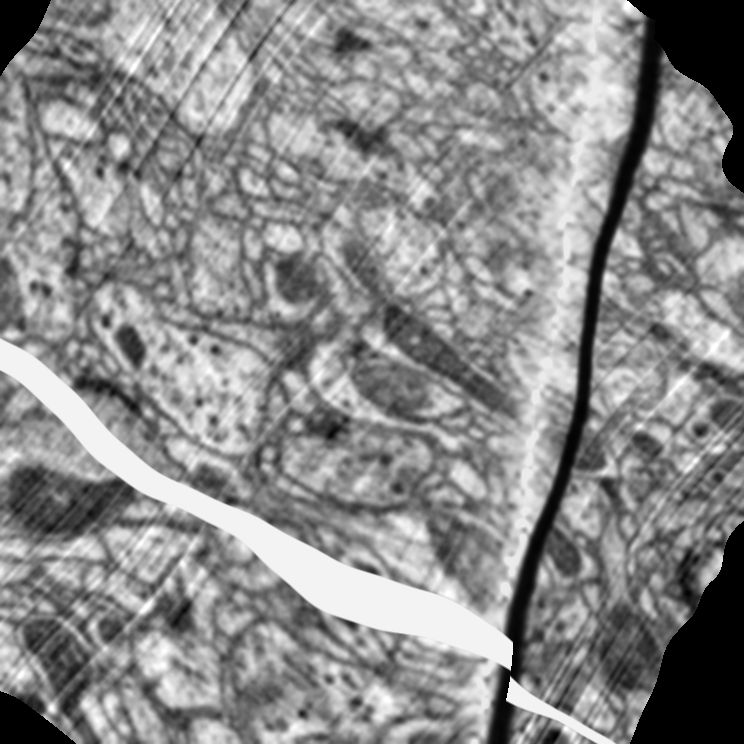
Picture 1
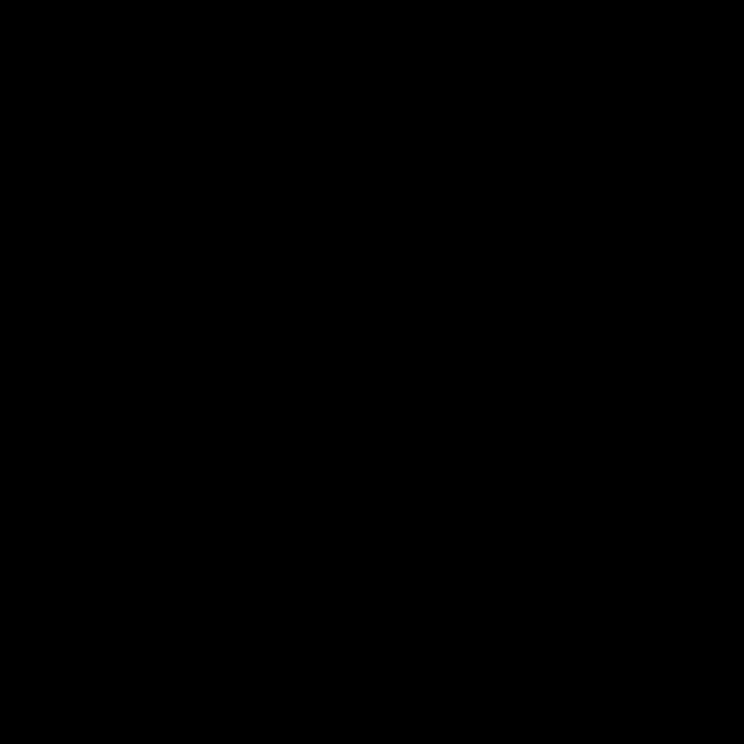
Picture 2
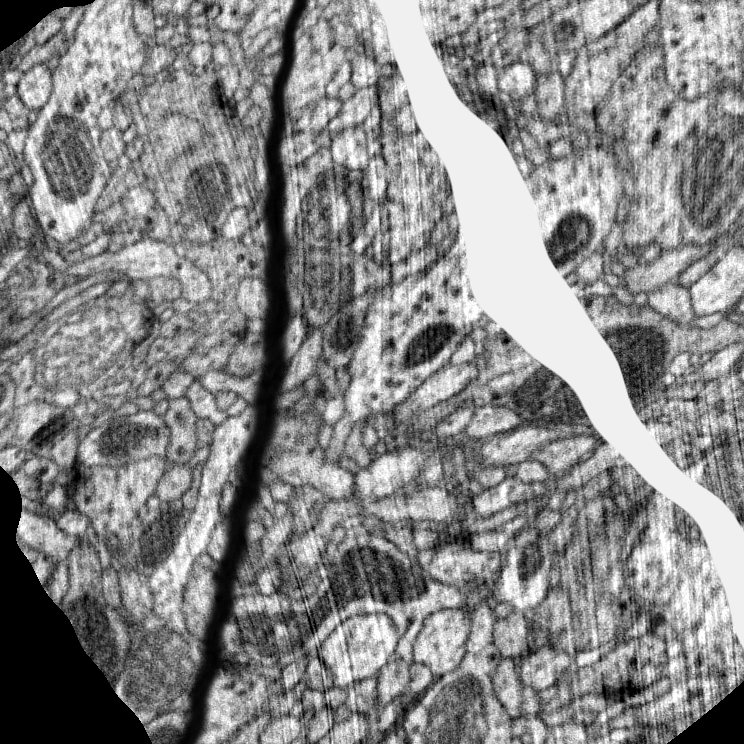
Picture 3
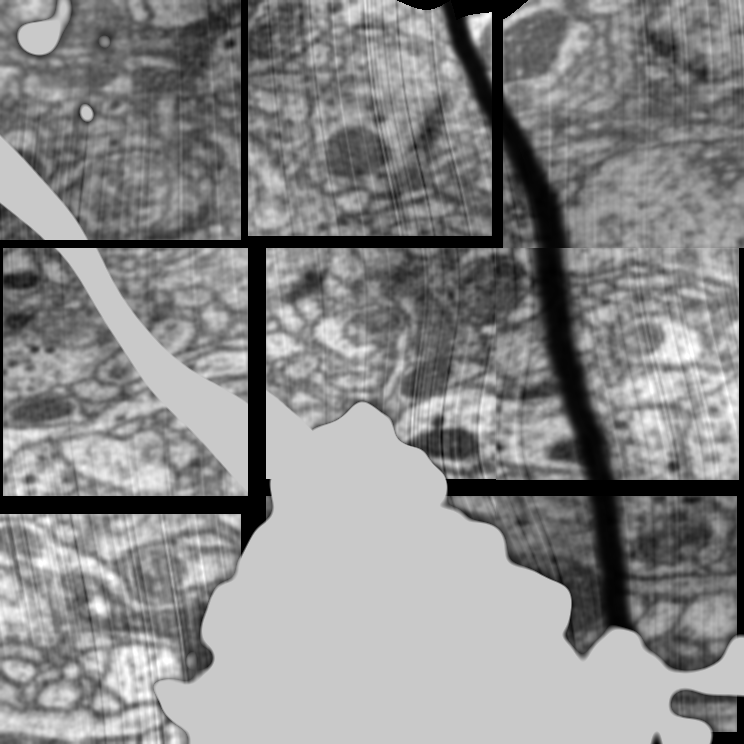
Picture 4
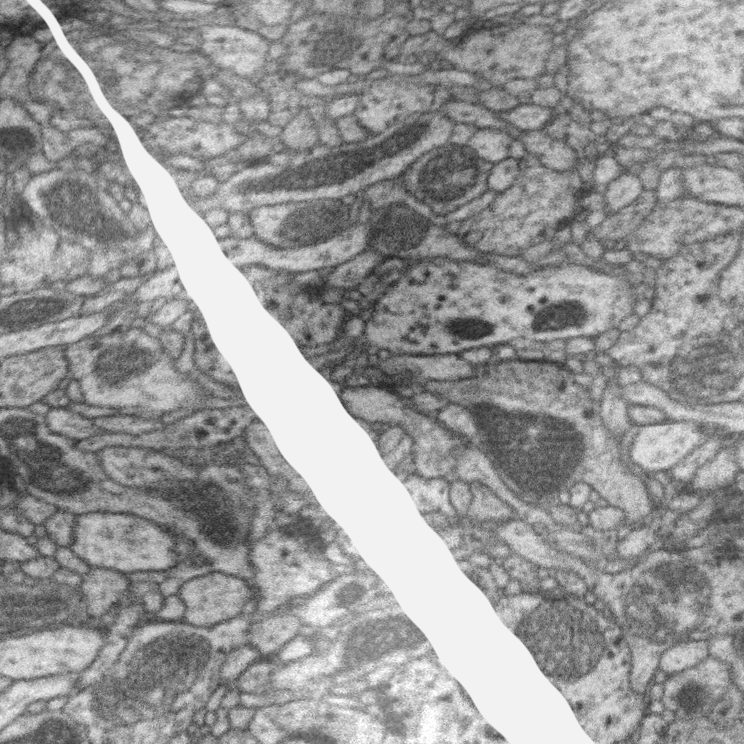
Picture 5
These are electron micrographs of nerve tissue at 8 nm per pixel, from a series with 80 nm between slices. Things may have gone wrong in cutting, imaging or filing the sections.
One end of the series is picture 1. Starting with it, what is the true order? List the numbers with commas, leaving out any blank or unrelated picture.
1, 5, 3, 4

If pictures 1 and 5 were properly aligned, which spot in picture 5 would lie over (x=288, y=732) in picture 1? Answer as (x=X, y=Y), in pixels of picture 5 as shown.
(x=179, y=539)

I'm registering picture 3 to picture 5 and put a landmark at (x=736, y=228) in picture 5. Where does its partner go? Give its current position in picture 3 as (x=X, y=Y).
(x=652, y=28)

